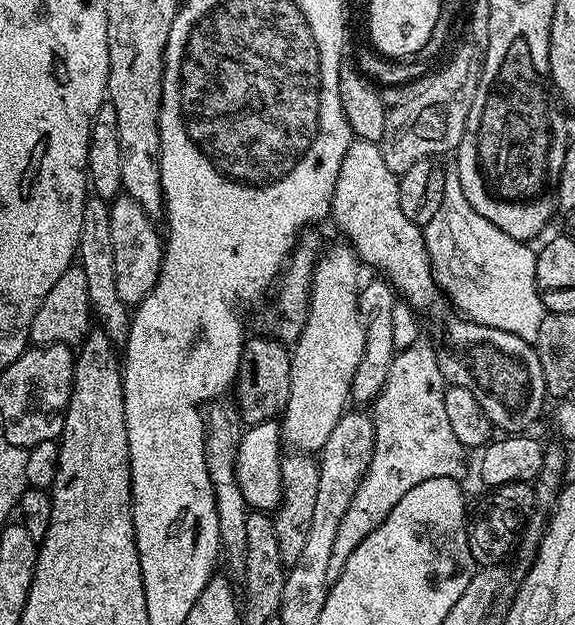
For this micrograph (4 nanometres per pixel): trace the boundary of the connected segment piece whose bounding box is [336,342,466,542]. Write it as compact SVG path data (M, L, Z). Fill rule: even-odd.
M417 342L409 348L399 349L392 360L390 374L374 402L376 441L370 464L366 474L360 480L360 485L350 506L346 506L346 514L342 514L342 522L338 522L337 541L359 542L366 539L388 517L390 510L394 510L394 506L402 498L402 494L406 494L406 490L418 486L418 482L426 482L430 478L442 478L443 476L463 477L466 449L460 445L458 438L454 438L454 430L446 415L446 402L444 401L446 381L438 366L437 349L424 343Z

